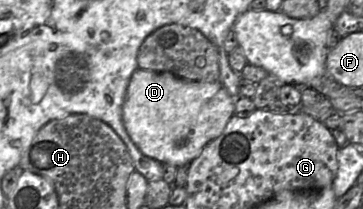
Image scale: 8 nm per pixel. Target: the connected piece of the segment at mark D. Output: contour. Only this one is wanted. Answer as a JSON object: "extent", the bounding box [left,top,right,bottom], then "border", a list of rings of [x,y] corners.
{"extent":[122,68,235,167],"border":[[[137,68],[127,87],[122,106],[122,120],[131,140],[145,156],[162,164],[180,167],[189,165],[209,142],[223,132],[235,114],[235,99],[220,81],[194,82],[182,79],[171,72],[154,72]]]}

